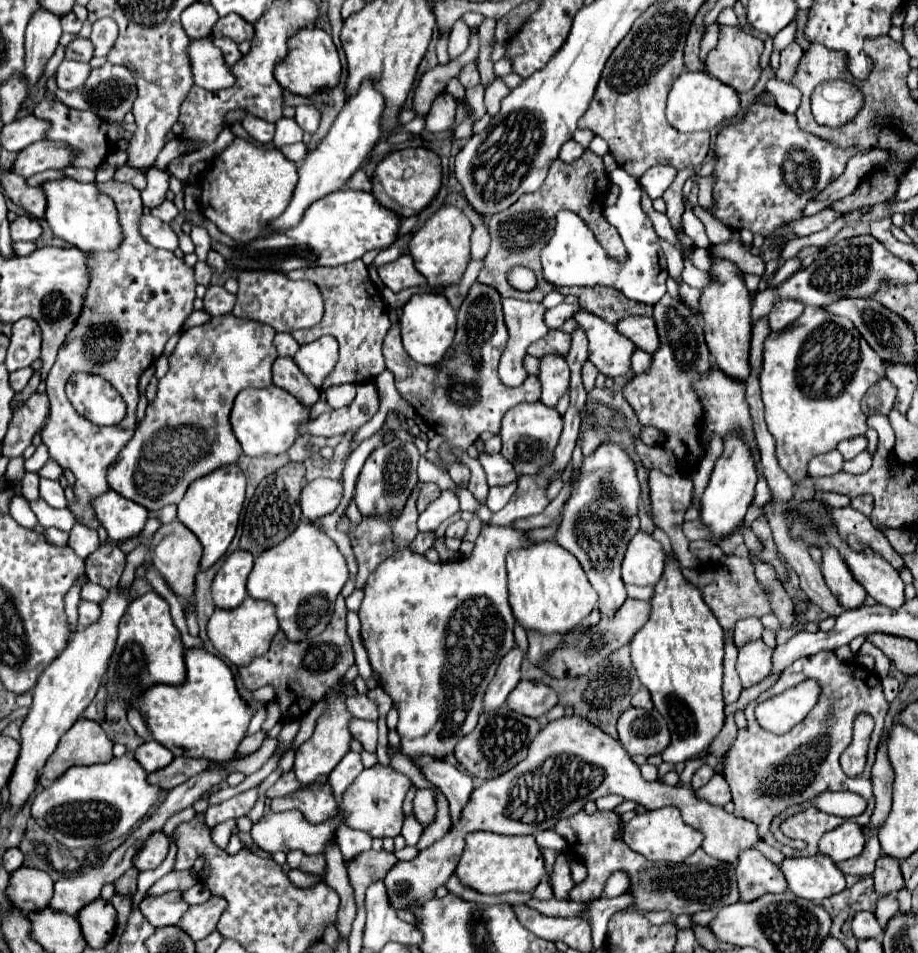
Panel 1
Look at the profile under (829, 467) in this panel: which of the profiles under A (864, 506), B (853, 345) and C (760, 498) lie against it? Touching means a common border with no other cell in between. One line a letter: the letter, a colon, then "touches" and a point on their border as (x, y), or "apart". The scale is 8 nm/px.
A: apart
B: touches (817, 455)
C: apart

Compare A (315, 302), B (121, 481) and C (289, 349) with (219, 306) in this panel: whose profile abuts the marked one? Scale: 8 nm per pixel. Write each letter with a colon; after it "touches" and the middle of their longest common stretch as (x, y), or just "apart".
A: touches (234, 304)
B: touches (221, 315)
C: apart

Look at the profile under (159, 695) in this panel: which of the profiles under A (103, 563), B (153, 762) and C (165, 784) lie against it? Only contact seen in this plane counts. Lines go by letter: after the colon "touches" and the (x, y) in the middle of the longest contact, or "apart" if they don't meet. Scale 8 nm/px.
A: apart
B: touches (164, 746)
C: touches (193, 757)

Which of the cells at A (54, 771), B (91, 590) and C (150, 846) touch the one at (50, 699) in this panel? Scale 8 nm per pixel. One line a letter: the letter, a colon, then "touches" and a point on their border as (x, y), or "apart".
A: touches (58, 743)
B: touches (104, 598)
C: apart

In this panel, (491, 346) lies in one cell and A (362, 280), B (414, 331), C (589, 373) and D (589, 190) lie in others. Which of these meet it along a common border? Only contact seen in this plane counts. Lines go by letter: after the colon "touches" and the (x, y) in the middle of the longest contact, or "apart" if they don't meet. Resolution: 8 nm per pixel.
A: touches (381, 347)
B: touches (423, 363)
C: apart
D: touches (492, 287)

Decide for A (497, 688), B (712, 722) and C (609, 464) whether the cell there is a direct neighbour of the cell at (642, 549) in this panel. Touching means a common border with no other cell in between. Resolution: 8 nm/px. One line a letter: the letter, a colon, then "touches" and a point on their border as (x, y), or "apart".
A: apart
B: touches (662, 571)
C: touches (623, 557)

